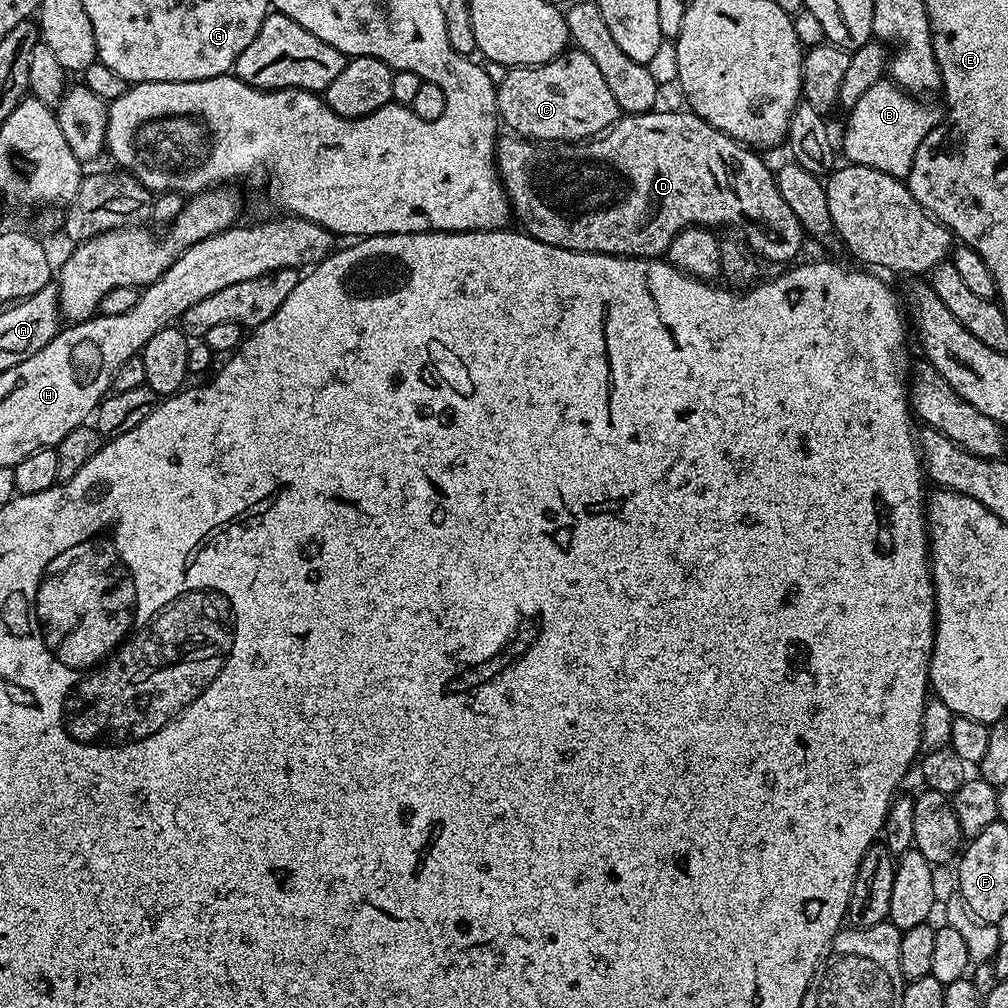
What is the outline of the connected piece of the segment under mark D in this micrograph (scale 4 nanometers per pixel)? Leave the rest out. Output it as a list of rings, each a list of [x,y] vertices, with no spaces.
[[[683,110],[684,112],[660,111],[643,112],[637,116],[621,115],[620,119],[607,132],[583,142],[560,142],[553,146],[548,142],[525,140],[524,137],[515,134],[501,135],[496,146],[496,166],[500,174],[500,181],[504,183],[508,200],[512,204],[515,219],[517,221],[520,219],[519,227],[526,230],[528,235],[536,240],[546,242],[550,246],[569,248],[575,252],[601,252],[607,256],[660,258],[667,253],[670,242],[674,242],[674,238],[682,230],[694,227],[720,230],[723,224],[736,224],[739,222],[740,216],[744,216],[742,239],[752,247],[752,251],[761,261],[773,260],[776,264],[785,263],[784,265],[795,261],[797,259],[795,256],[799,254],[804,240],[806,241],[806,233],[802,222],[798,222],[794,210],[790,210],[790,206],[786,206],[786,198],[782,198],[782,194],[778,190],[773,169],[768,169],[764,165],[763,158],[760,157],[763,155],[757,154],[753,149],[741,144],[740,141],[718,131],[717,128],[707,124],[701,116],[696,115],[691,110]]]

